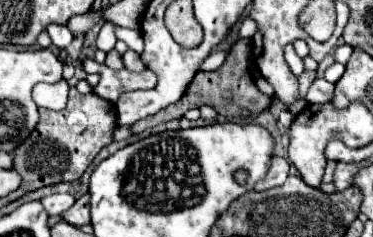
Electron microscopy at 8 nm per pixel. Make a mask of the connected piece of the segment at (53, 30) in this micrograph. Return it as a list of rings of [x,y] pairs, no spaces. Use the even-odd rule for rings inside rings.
[[[50,23],[46,27],[52,43],[58,47],[58,49],[66,49],[70,43],[72,43],[72,33],[66,25],[58,25],[58,23]]]

